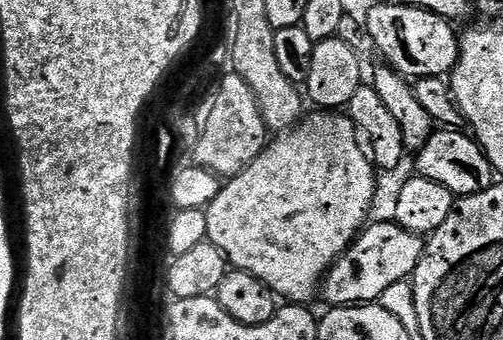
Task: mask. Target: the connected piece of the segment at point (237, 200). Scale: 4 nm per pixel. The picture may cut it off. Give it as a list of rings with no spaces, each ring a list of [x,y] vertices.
[[[338,111],[313,112],[307,112],[298,124],[291,125],[289,129],[279,132],[275,136],[278,138],[275,141],[273,138],[263,149],[261,155],[243,173],[237,173],[223,184],[222,189],[216,195],[216,199],[206,210],[206,218],[208,219],[206,236],[213,245],[220,247],[220,251],[225,255],[227,262],[235,269],[243,269],[252,275],[256,275],[256,279],[260,279],[279,298],[286,297],[282,299],[290,303],[310,303],[310,300],[316,297],[334,260],[345,249],[349,249],[353,245],[355,237],[362,232],[367,224],[368,218],[366,216],[369,215],[370,208],[374,205],[374,192],[378,189],[378,181],[374,178],[376,170],[373,163],[364,155],[364,151],[360,151],[360,143],[356,139],[356,131],[349,116]]]

